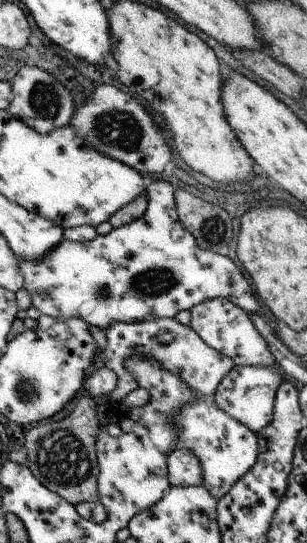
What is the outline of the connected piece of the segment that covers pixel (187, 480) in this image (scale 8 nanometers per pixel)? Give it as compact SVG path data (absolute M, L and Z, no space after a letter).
M184 446L174 449L166 459L167 479L171 486L198 486L202 482L199 458Z

